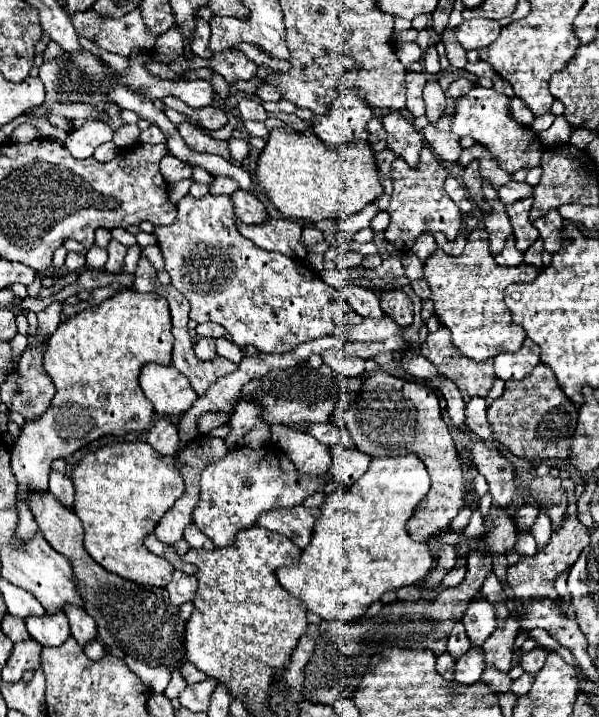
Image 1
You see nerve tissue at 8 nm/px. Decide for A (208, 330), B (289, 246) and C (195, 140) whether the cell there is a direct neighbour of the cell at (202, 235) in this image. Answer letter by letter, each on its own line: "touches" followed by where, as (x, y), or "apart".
A: touches (215, 322)
B: touches (264, 248)
C: apart

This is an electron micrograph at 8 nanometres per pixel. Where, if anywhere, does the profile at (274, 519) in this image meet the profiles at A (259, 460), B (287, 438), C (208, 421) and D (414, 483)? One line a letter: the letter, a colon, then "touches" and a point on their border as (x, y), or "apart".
A: touches (274, 509)
B: apart
C: apart
D: touches (313, 528)

